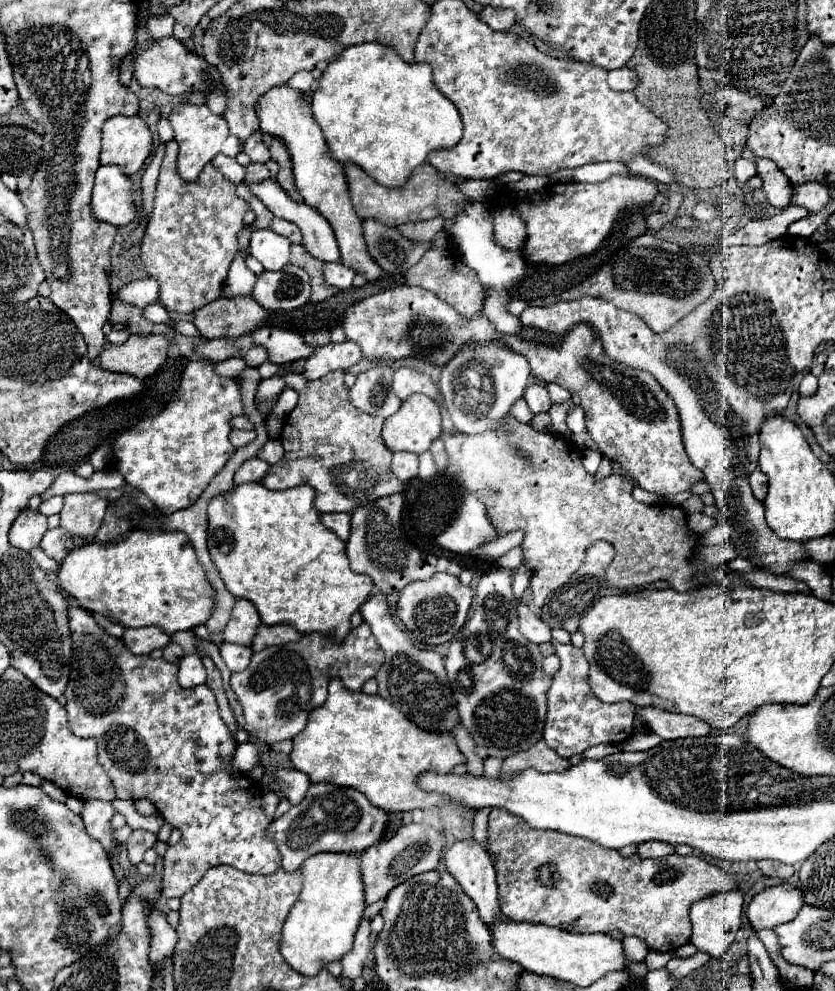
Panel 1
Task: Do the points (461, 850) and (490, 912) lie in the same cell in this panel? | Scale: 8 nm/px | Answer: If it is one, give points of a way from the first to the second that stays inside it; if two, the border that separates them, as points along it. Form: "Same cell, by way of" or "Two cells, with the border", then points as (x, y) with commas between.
Same cell, by way of (469, 888)

